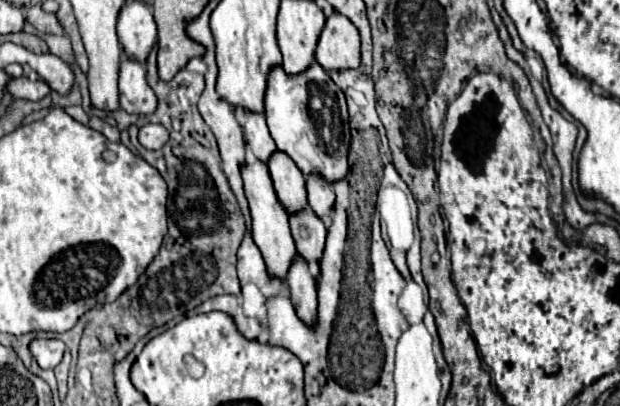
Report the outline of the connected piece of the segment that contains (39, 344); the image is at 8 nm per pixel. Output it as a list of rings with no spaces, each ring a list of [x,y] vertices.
[[[35,339],[31,353],[41,369],[53,369],[63,359],[65,343],[61,339]]]

